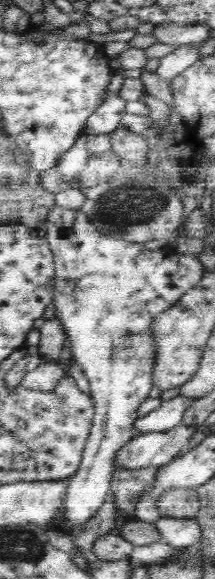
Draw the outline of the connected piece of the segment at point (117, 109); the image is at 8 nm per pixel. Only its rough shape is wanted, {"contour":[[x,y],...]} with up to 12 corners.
{"contour":[[116,95],[86,119],[81,135],[107,135],[126,113]]}

